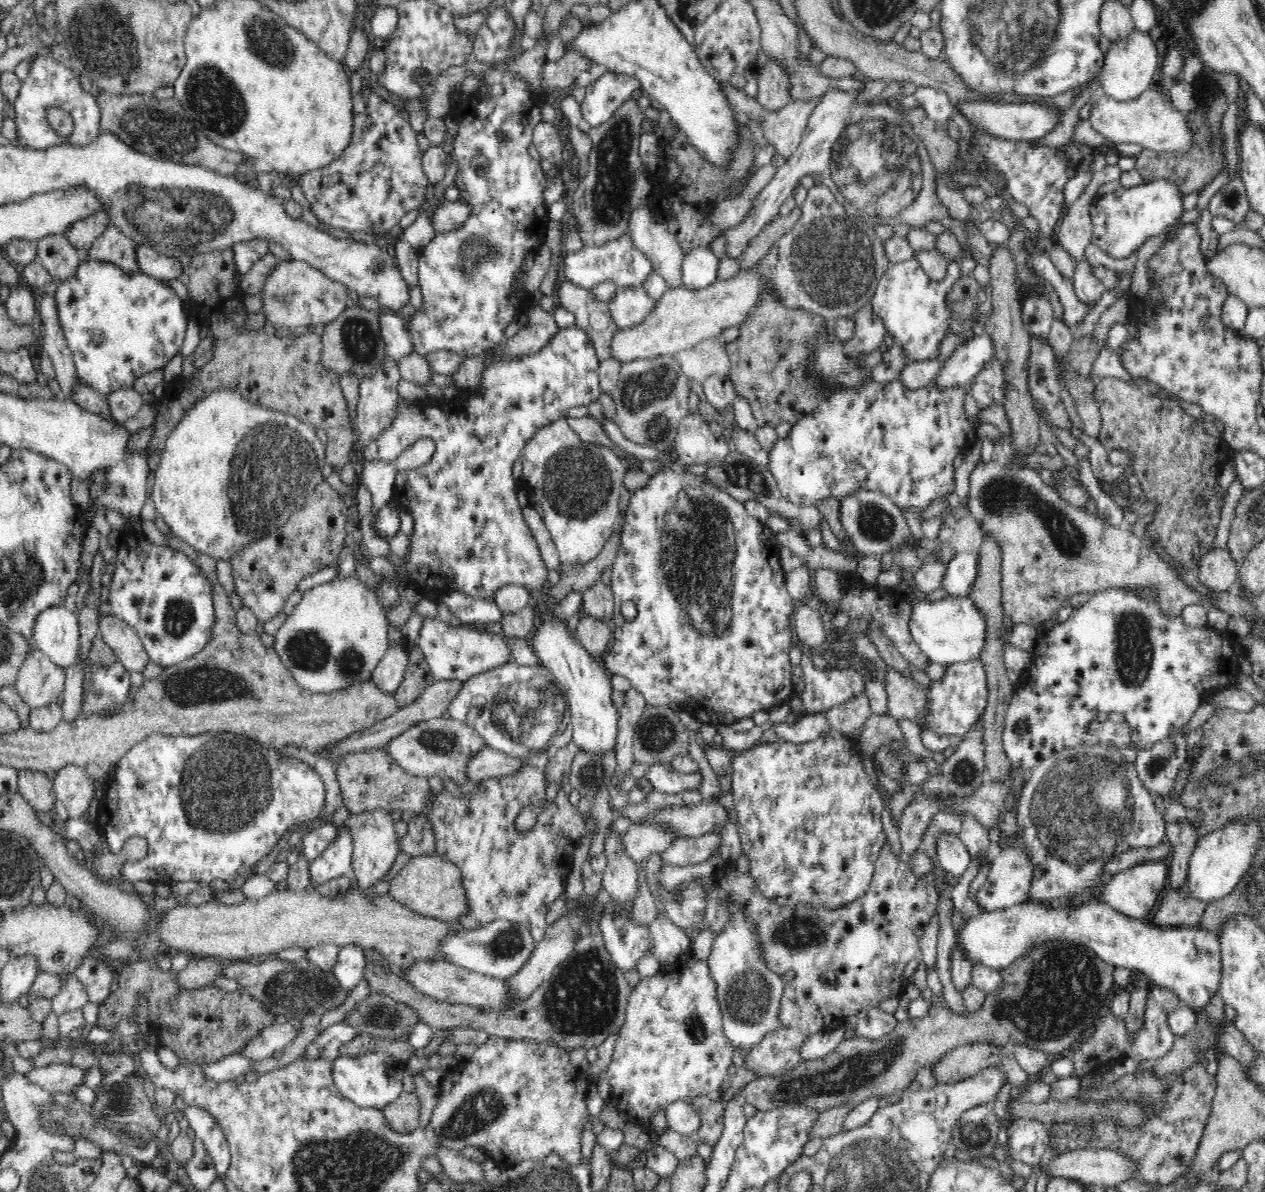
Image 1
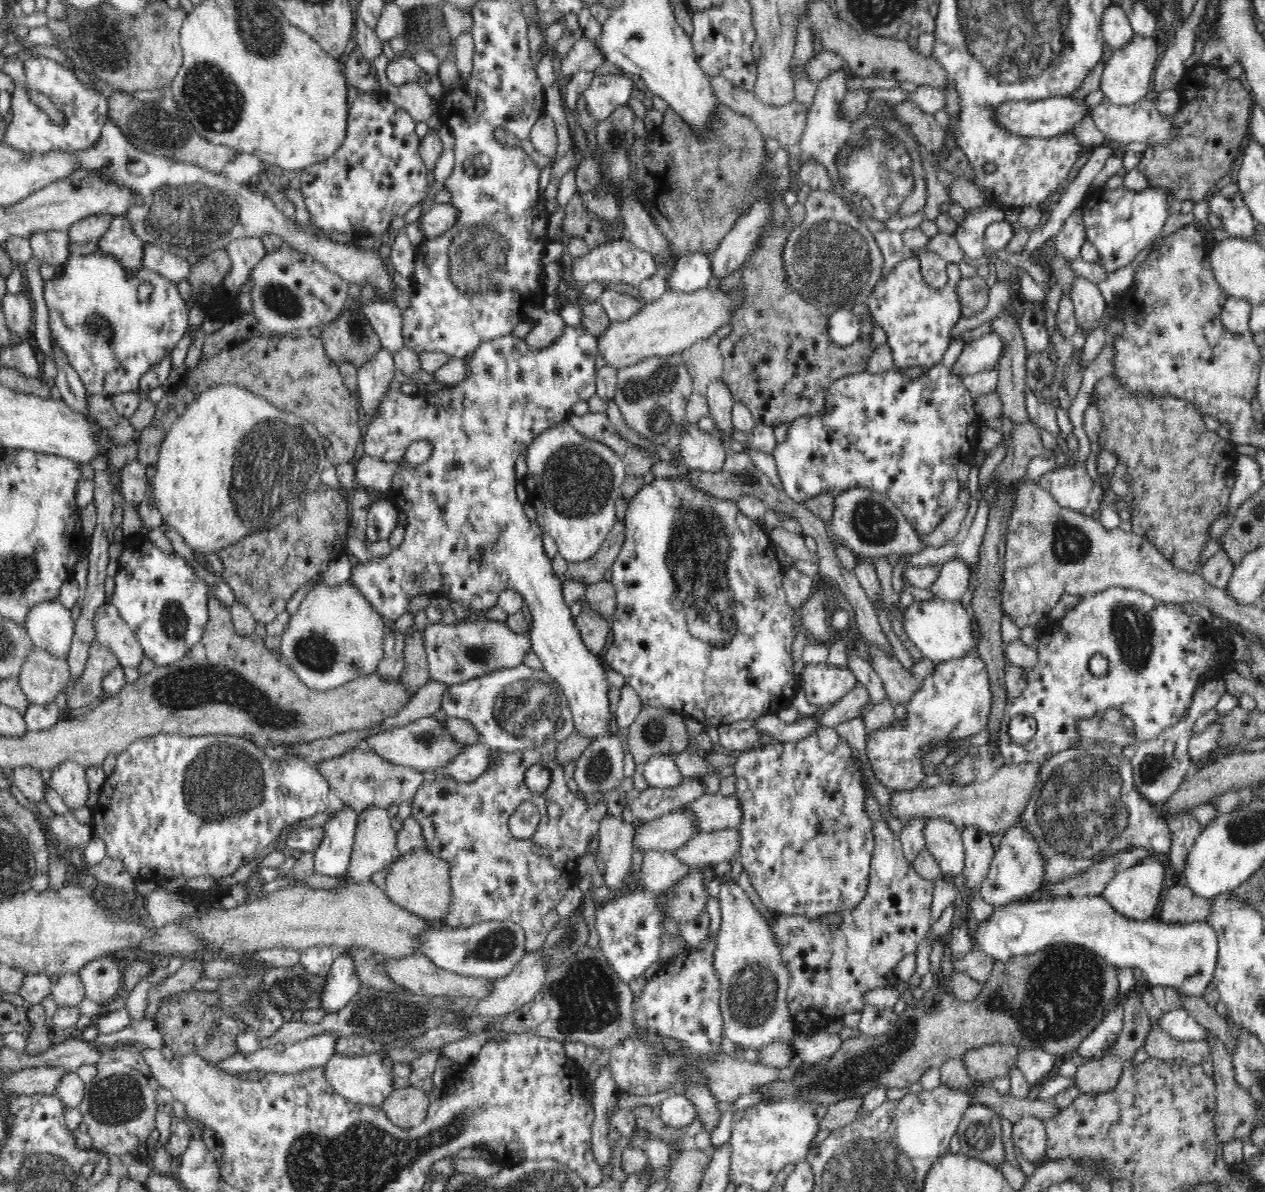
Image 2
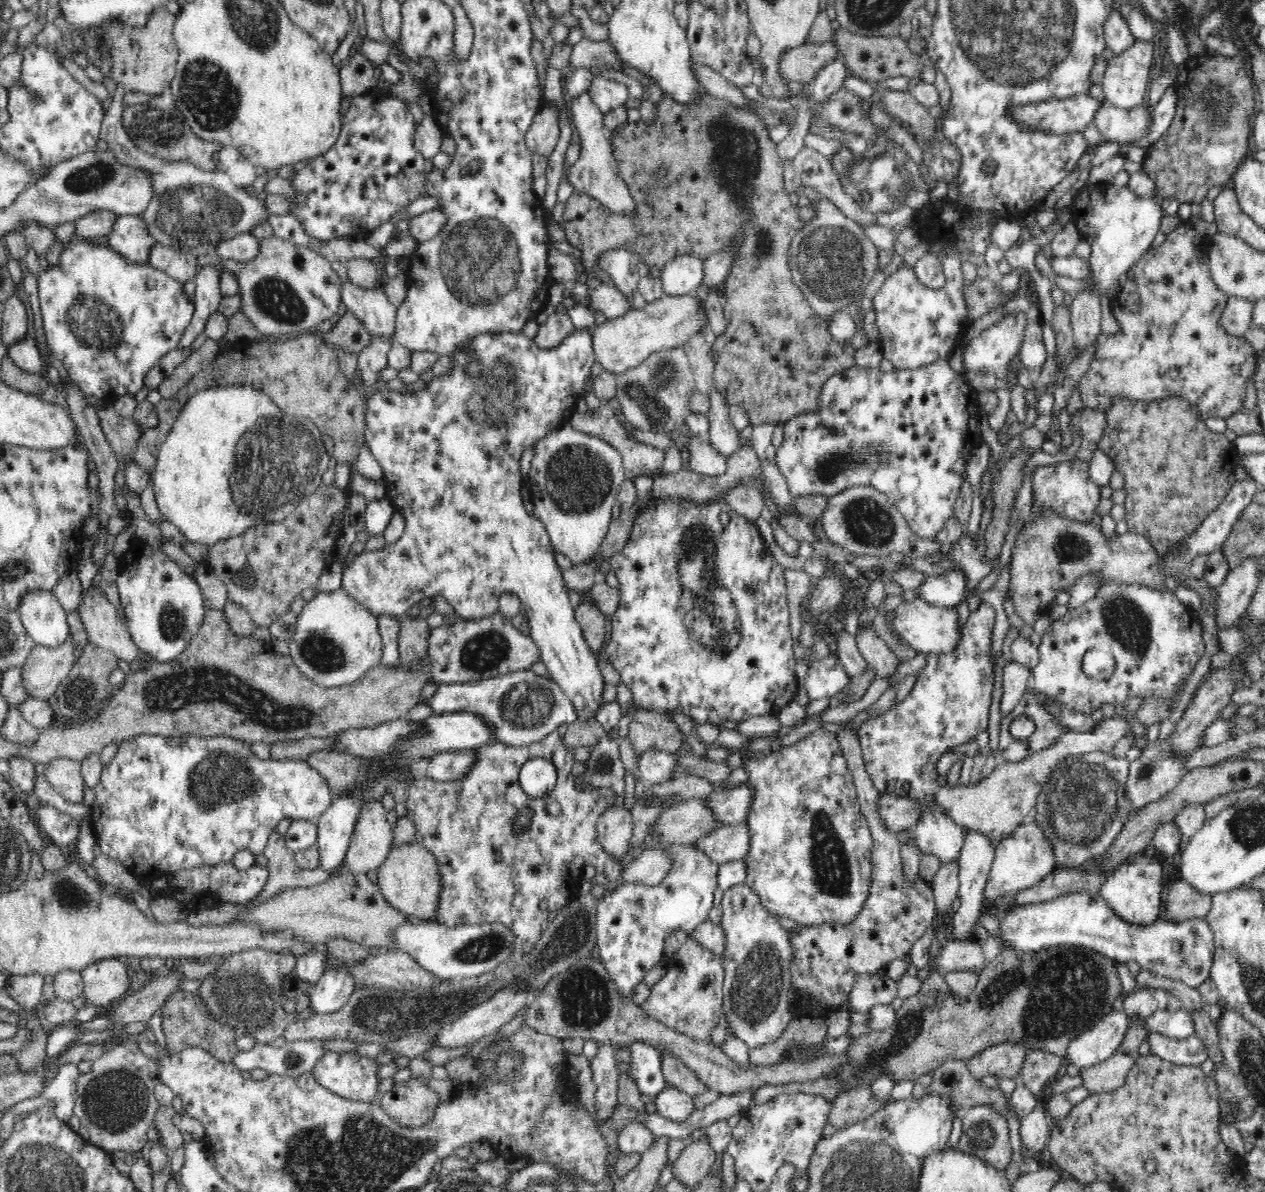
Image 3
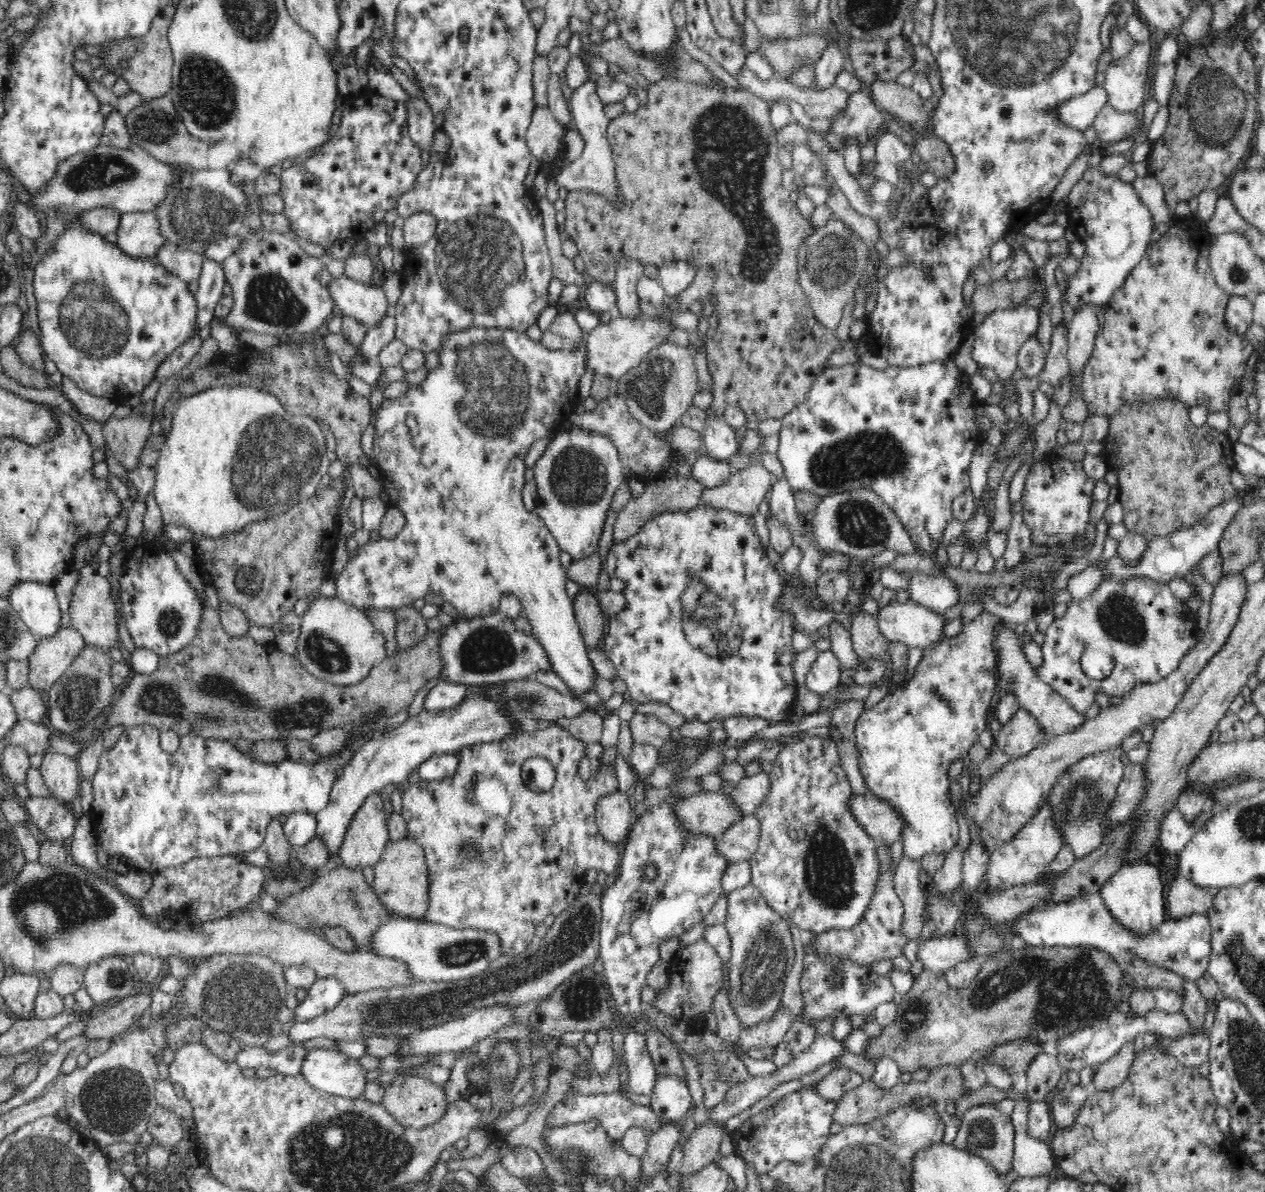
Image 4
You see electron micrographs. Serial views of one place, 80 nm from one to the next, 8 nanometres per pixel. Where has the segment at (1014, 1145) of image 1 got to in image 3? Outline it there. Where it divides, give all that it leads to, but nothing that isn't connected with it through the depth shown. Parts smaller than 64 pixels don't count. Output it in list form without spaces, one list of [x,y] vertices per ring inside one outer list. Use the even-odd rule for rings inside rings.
[[[1037,1103],[1034,1110],[1026,1114],[1019,1121],[1020,1140],[1022,1145],[1034,1153],[1040,1153],[1047,1146],[1050,1136],[1046,1105]]]

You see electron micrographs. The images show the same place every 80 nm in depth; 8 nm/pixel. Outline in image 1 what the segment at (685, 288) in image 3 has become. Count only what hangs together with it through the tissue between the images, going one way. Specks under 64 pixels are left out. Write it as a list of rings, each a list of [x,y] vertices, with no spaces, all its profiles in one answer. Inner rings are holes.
[[[710,247],[691,249],[681,264],[680,286],[698,290],[715,282],[720,260]]]

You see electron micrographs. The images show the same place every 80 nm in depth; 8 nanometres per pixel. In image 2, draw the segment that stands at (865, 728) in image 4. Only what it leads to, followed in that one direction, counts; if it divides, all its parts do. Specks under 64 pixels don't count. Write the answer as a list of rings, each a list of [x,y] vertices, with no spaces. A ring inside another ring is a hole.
[[[973,617],[972,618],[972,637],[976,639],[976,646],[972,646],[972,650],[968,650],[969,654],[965,655],[963,658],[960,659],[949,659],[947,662],[940,662],[936,663],[936,668],[934,670],[934,673],[927,677],[922,685],[921,688],[913,695],[913,698],[909,700],[908,706],[908,724],[894,724],[892,728],[882,728],[882,730],[878,730],[878,732],[874,732],[870,738],[868,738],[868,735],[866,734],[866,741],[868,742],[868,746],[866,746],[866,752],[868,752],[868,760],[870,760],[870,764],[872,764],[871,768],[874,770],[875,778],[878,778],[882,784],[886,784],[888,788],[896,788],[894,786],[894,782],[898,784],[898,788],[900,786],[906,786],[906,788],[916,788],[918,784],[920,784],[920,780],[924,778],[924,774],[922,774],[922,762],[918,762],[924,754],[928,754],[930,752],[930,748],[928,748],[928,744],[930,742],[944,742],[946,743],[946,740],[962,740],[965,739],[966,736],[972,736],[975,734],[980,733],[983,730],[987,730],[988,728],[988,718],[990,718],[990,704],[992,705],[992,690],[991,690],[991,679],[988,677],[988,670],[986,668],[986,665],[984,665],[984,660],[980,659],[980,656],[978,655],[977,650],[977,644],[979,643],[979,638],[982,637],[982,630],[979,630],[979,621],[978,618]],[[928,818],[924,839],[926,850],[936,859],[943,874],[958,876],[964,870],[963,840],[957,825],[944,818]]]

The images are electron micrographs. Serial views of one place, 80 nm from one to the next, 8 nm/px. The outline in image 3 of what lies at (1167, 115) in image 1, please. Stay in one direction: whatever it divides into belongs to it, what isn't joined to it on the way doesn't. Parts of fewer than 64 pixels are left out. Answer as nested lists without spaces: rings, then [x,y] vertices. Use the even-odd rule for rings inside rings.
[[[1104,100],[1093,118],[1102,141],[1134,143],[1150,132],[1152,116],[1143,105],[1121,109]]]

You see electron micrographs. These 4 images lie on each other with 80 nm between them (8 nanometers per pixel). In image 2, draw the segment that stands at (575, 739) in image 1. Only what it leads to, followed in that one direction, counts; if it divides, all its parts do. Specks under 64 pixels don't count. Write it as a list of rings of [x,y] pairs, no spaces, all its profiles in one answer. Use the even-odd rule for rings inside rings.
[[[584,326],[579,327],[566,327],[566,330],[560,335],[550,346],[540,350],[531,350],[525,340],[520,337],[514,337],[512,335],[500,336],[500,338],[494,338],[486,340],[486,342],[480,342],[475,350],[475,354],[468,354],[465,359],[465,364],[468,366],[468,370],[465,371],[465,378],[458,383],[458,386],[450,388],[448,396],[450,396],[450,406],[418,406],[418,404],[412,404],[412,406],[406,406],[408,402],[412,402],[414,397],[408,396],[402,393],[401,390],[389,389],[380,406],[378,406],[378,412],[372,416],[372,422],[367,426],[366,434],[364,434],[364,450],[365,454],[380,459],[383,462],[389,464],[399,464],[399,471],[394,474],[392,482],[390,484],[390,490],[388,490],[388,499],[392,501],[397,508],[404,512],[407,516],[407,525],[405,526],[405,535],[400,544],[400,548],[394,552],[392,556],[388,558],[381,557],[380,560],[374,560],[374,562],[366,561],[366,564],[360,564],[354,568],[352,573],[352,582],[356,584],[356,589],[364,595],[364,600],[368,601],[368,604],[372,605],[374,611],[380,613],[382,616],[386,616],[388,620],[396,621],[400,618],[404,612],[406,612],[406,606],[408,606],[408,594],[432,594],[432,592],[444,592],[450,601],[456,601],[458,605],[464,605],[464,609],[468,609],[468,614],[472,613],[475,618],[479,618],[480,615],[487,612],[488,609],[496,606],[499,594],[504,589],[514,589],[524,600],[526,600],[526,606],[530,608],[530,614],[532,614],[531,626],[529,629],[528,636],[531,640],[531,650],[534,651],[536,656],[542,661],[544,665],[544,671],[559,685],[561,692],[567,697],[566,704],[569,704],[570,711],[573,716],[575,730],[578,731],[578,735],[582,737],[588,737],[590,741],[594,742],[597,739],[602,739],[608,735],[608,725],[613,717],[612,710],[610,709],[609,702],[609,684],[607,682],[607,676],[601,656],[596,656],[588,650],[588,647],[584,644],[583,638],[579,633],[579,628],[575,625],[572,614],[570,613],[570,607],[564,600],[563,597],[563,581],[559,579],[552,570],[552,564],[548,560],[548,556],[544,554],[544,548],[542,548],[542,533],[543,530],[539,527],[539,524],[532,523],[526,517],[523,504],[518,501],[516,495],[516,484],[520,482],[516,474],[516,462],[518,458],[525,454],[527,446],[543,433],[545,430],[551,429],[554,425],[558,425],[559,422],[566,420],[566,418],[572,414],[571,408],[576,402],[587,402],[588,399],[596,395],[596,356],[598,354],[597,340],[588,333],[588,330]],[[416,441],[430,441],[432,443],[432,454],[430,459],[418,467],[410,467],[404,463],[405,450]]]

